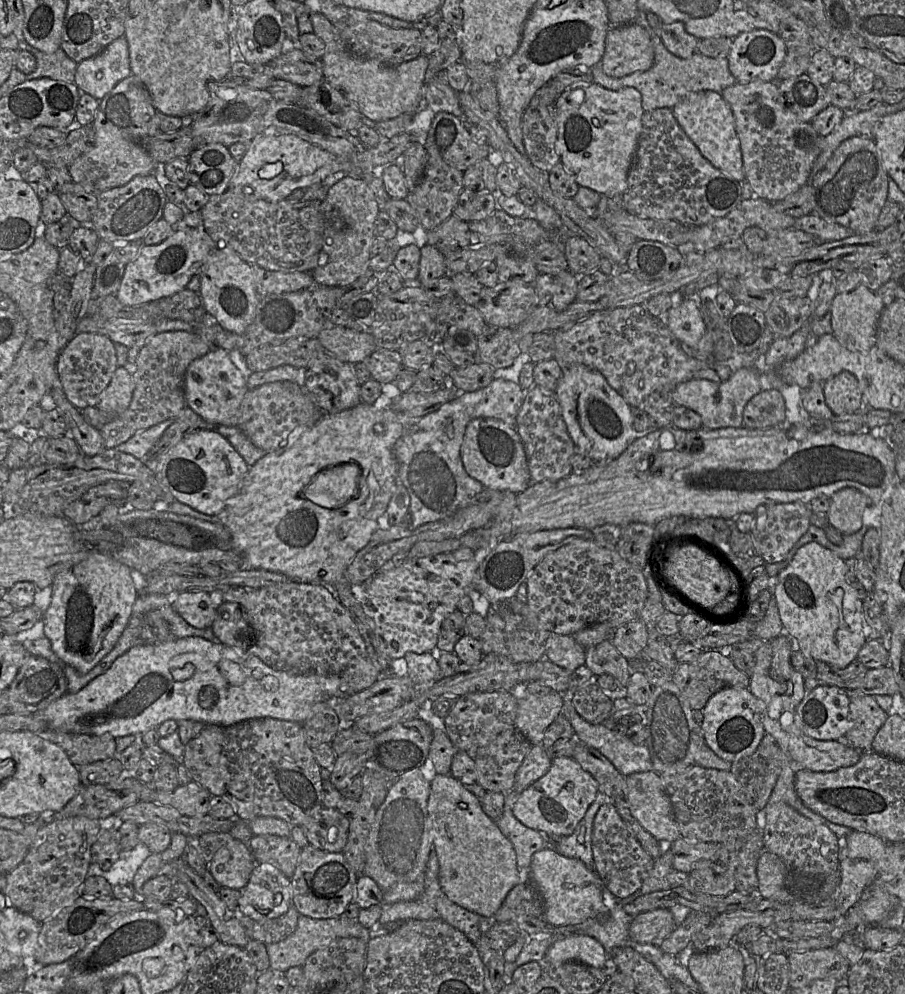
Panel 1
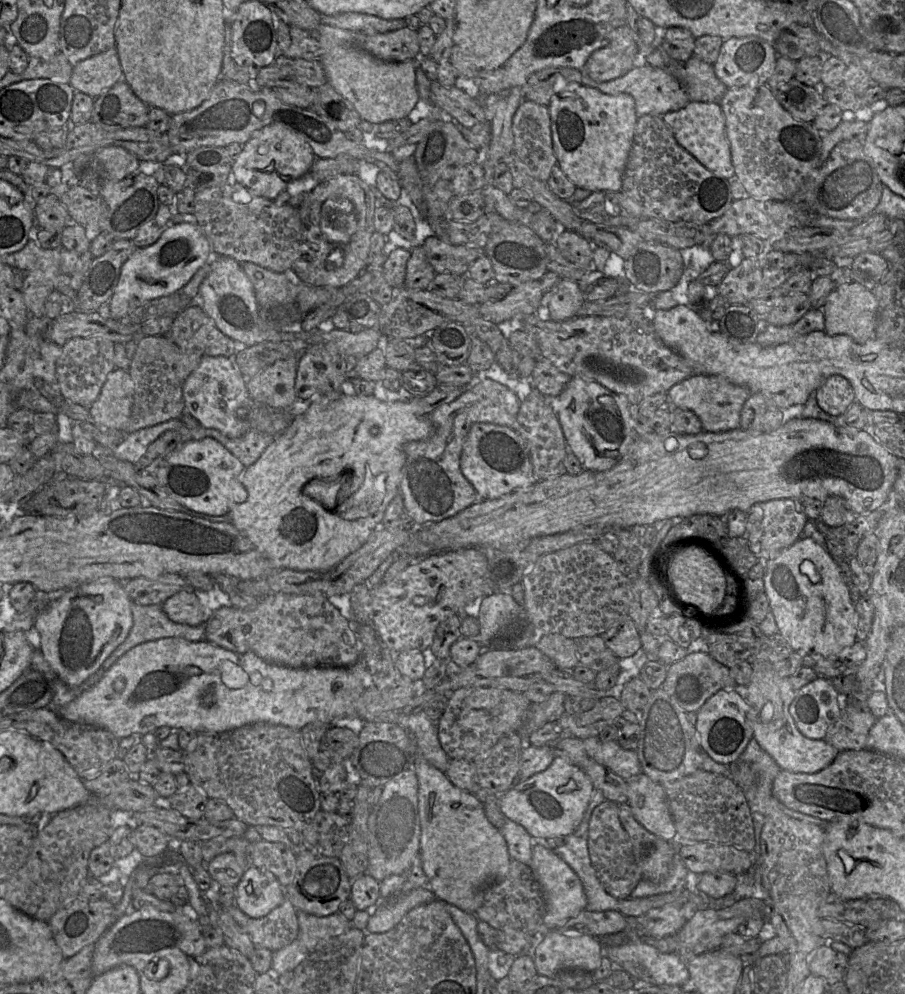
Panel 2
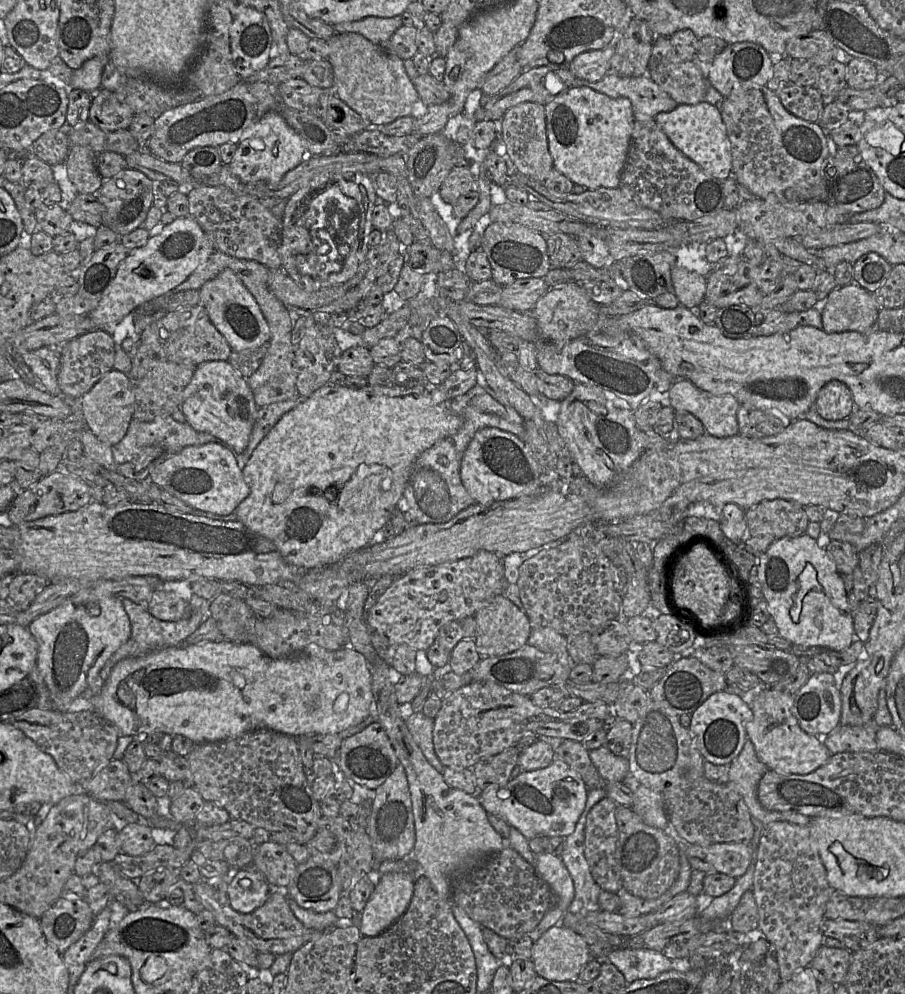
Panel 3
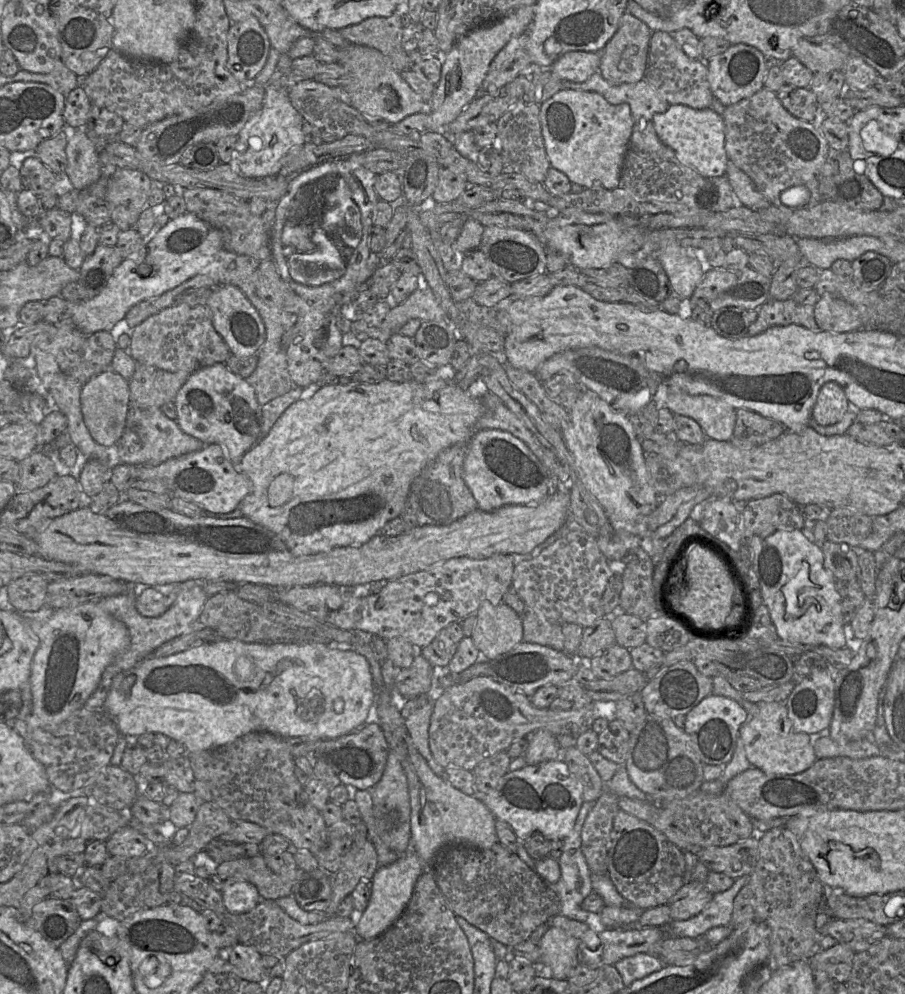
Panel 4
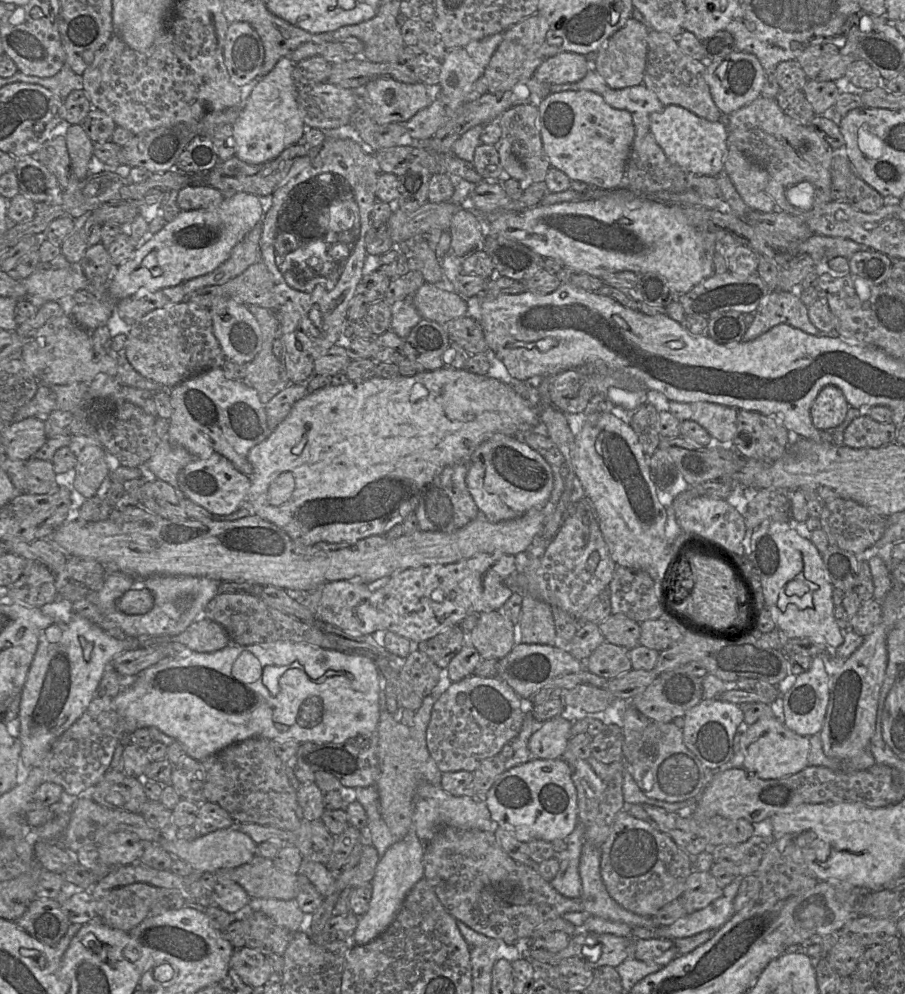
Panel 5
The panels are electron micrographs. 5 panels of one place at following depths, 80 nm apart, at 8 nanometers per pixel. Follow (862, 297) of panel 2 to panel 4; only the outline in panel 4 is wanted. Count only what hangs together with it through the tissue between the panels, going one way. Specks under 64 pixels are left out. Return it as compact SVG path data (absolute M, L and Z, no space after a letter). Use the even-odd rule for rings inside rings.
M831 294L819 297L814 306L814 315L817 325L823 332L847 333L863 328L859 311Z

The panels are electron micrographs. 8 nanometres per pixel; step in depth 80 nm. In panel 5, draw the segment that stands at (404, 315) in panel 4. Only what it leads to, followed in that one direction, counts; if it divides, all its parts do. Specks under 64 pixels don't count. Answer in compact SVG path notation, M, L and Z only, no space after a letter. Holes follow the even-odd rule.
M424 283L413 297L413 305L422 319L445 325L463 317L467 312L466 300L454 292Z

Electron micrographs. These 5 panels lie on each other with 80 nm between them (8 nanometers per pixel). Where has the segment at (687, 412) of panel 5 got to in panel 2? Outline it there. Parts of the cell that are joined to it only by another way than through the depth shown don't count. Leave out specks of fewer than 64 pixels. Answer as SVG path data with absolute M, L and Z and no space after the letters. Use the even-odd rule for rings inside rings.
M695 374L675 384L667 395L670 406L693 411L700 418L704 431L718 433L740 428L741 410L751 392L720 376Z

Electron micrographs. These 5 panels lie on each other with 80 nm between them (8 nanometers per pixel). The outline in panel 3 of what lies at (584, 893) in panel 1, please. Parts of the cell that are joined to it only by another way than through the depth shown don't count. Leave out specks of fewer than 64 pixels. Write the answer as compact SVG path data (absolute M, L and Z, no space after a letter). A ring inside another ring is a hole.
M550 853L535 855L534 867L537 874L551 888L555 901L530 933L533 941L550 927L560 924L575 894L573 880L560 857Z

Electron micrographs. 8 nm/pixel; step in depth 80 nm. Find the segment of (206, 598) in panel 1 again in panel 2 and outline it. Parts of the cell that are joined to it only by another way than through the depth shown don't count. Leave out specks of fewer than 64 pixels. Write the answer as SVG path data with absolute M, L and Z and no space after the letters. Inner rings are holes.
M181 590L175 593L162 603L162 608L173 622L190 626L203 622L203 610L194 591Z

